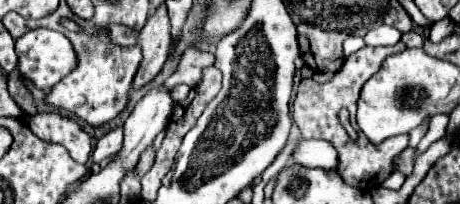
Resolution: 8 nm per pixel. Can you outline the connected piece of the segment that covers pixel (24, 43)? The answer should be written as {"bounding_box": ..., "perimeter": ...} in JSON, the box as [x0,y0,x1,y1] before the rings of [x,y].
{"bounding_box":[17,29,77,89],"perimeter":[[[33,29],[17,39],[17,55],[19,55],[19,71],[27,81],[33,81],[39,89],[51,89],[65,75],[69,75],[77,65],[77,53],[69,39],[61,31],[51,29]]]}

